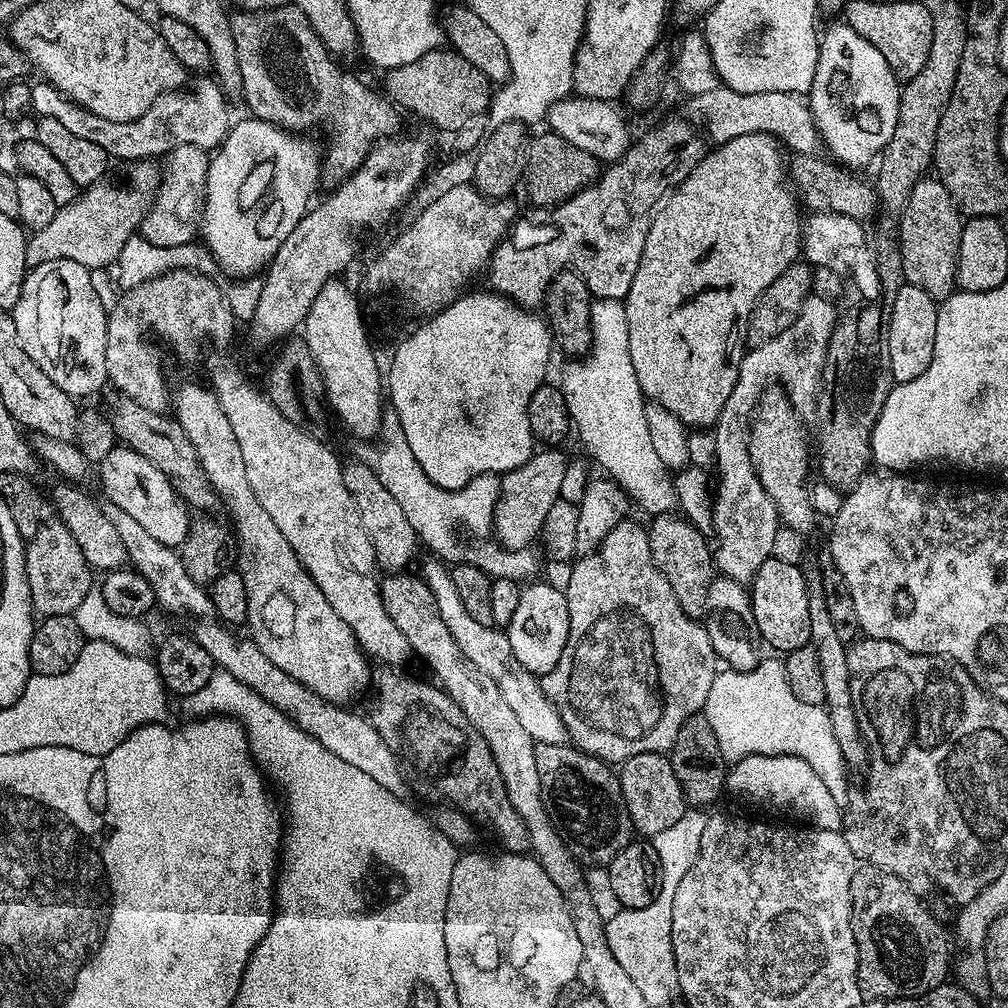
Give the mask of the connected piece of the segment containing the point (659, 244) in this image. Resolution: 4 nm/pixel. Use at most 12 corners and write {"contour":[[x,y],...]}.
{"contour":[[782,148],[705,151],[622,301],[638,386],[729,388],[802,252]]}

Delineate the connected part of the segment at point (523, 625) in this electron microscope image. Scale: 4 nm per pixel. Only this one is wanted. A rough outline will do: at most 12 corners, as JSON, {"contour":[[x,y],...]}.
{"contour":[[521,591],[506,635],[537,677],[562,658],[570,630],[563,591]]}

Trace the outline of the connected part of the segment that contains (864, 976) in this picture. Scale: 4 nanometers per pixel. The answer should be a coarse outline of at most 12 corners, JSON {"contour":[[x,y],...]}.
{"contour":[[901,877],[850,878],[861,993],[897,1000],[950,976],[950,932]]}

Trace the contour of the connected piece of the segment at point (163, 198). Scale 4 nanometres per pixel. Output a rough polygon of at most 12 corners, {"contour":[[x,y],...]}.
{"contour":[[177,144],[163,161],[139,235],[154,246],[197,239],[209,159]]}

